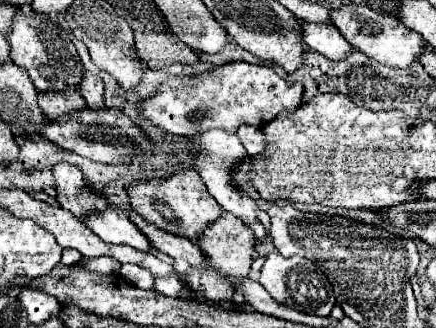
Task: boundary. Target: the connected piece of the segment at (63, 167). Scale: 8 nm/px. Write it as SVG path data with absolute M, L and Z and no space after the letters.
M67 162L53 166L53 176L57 180L57 200L61 208L69 210L75 218L83 218L93 210L105 210L107 200L85 186L83 172Z

